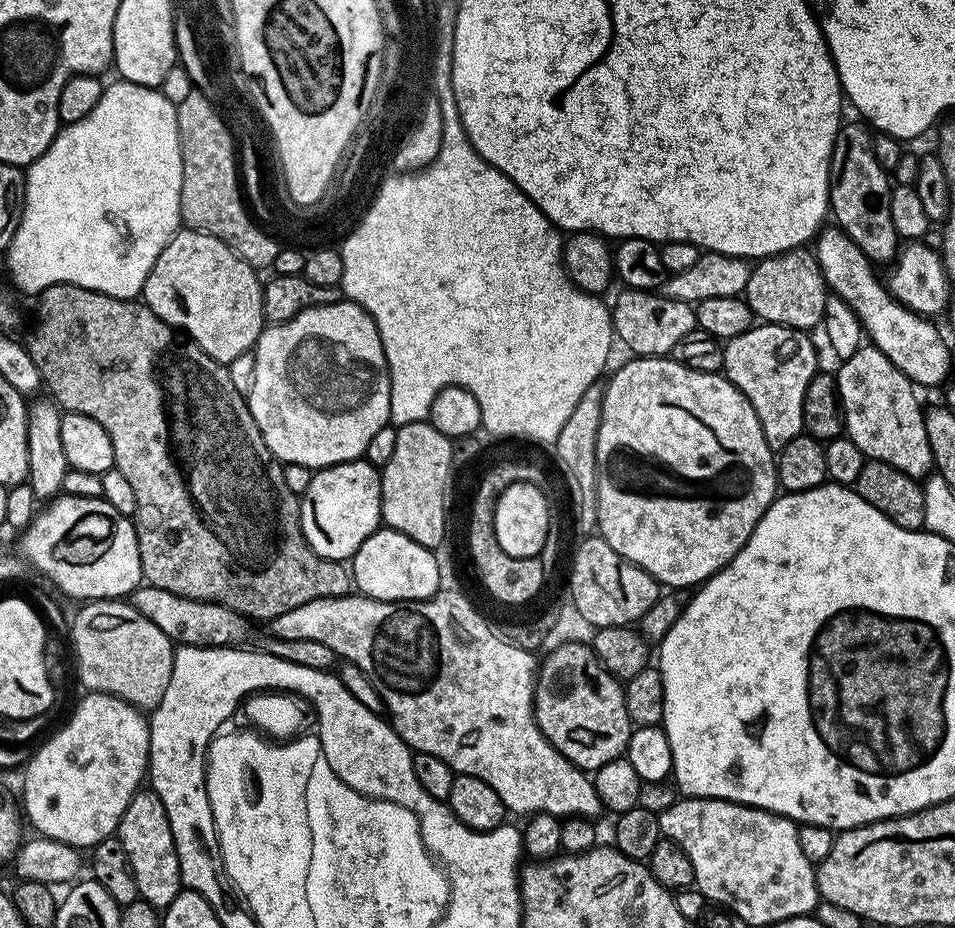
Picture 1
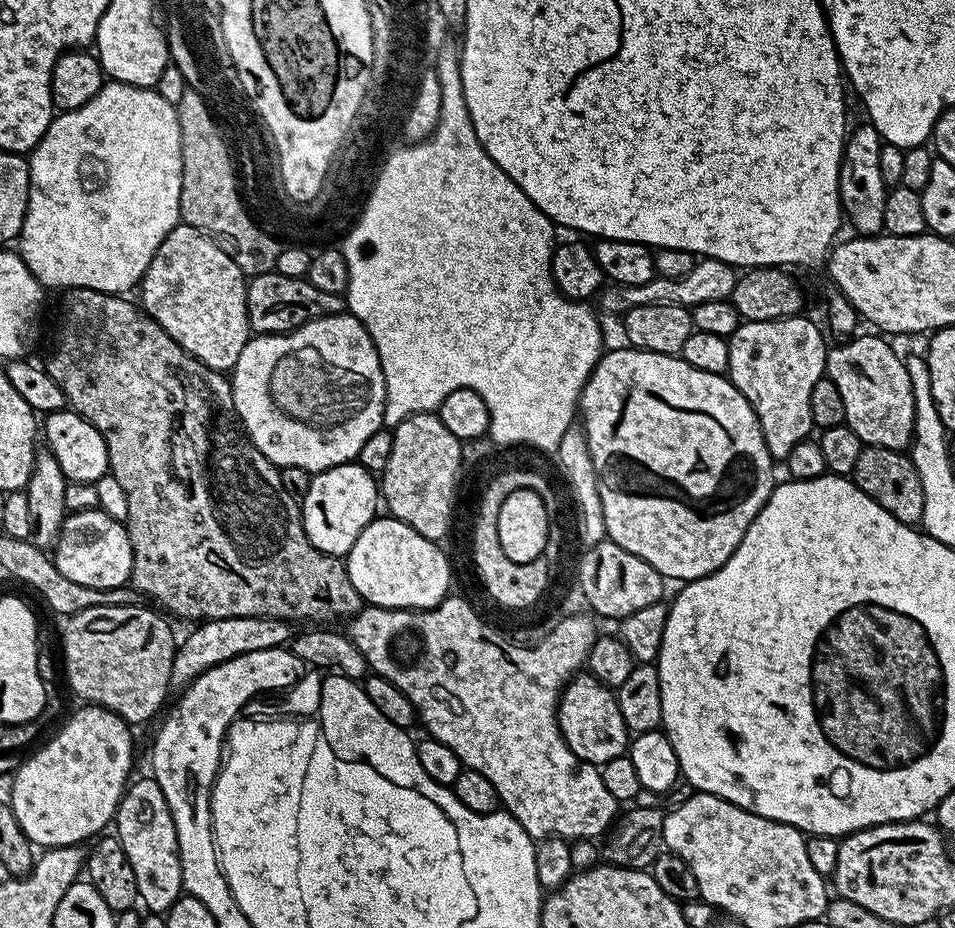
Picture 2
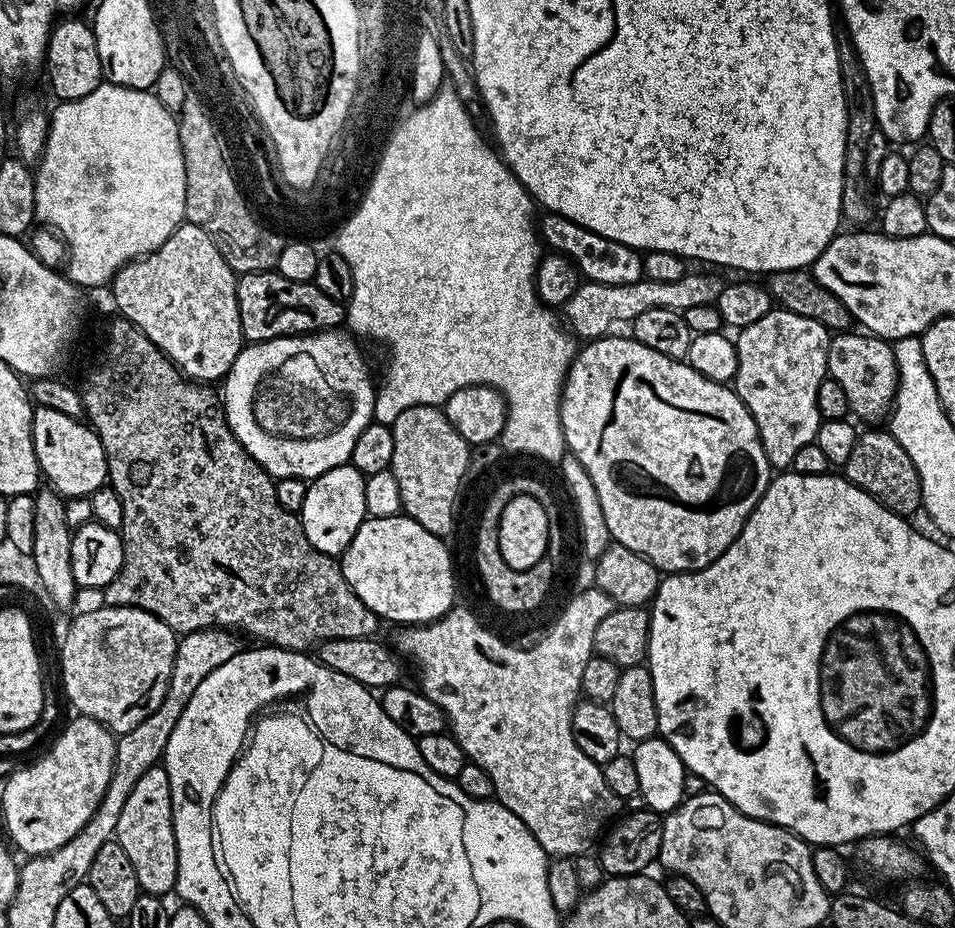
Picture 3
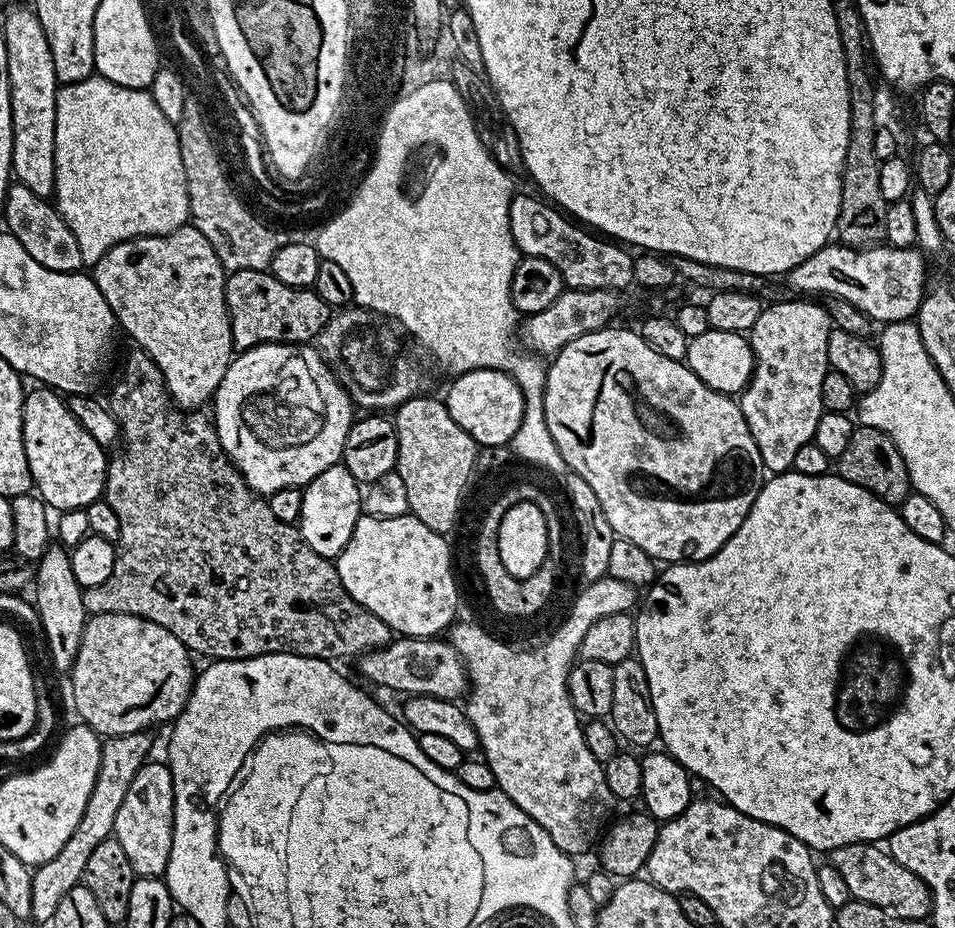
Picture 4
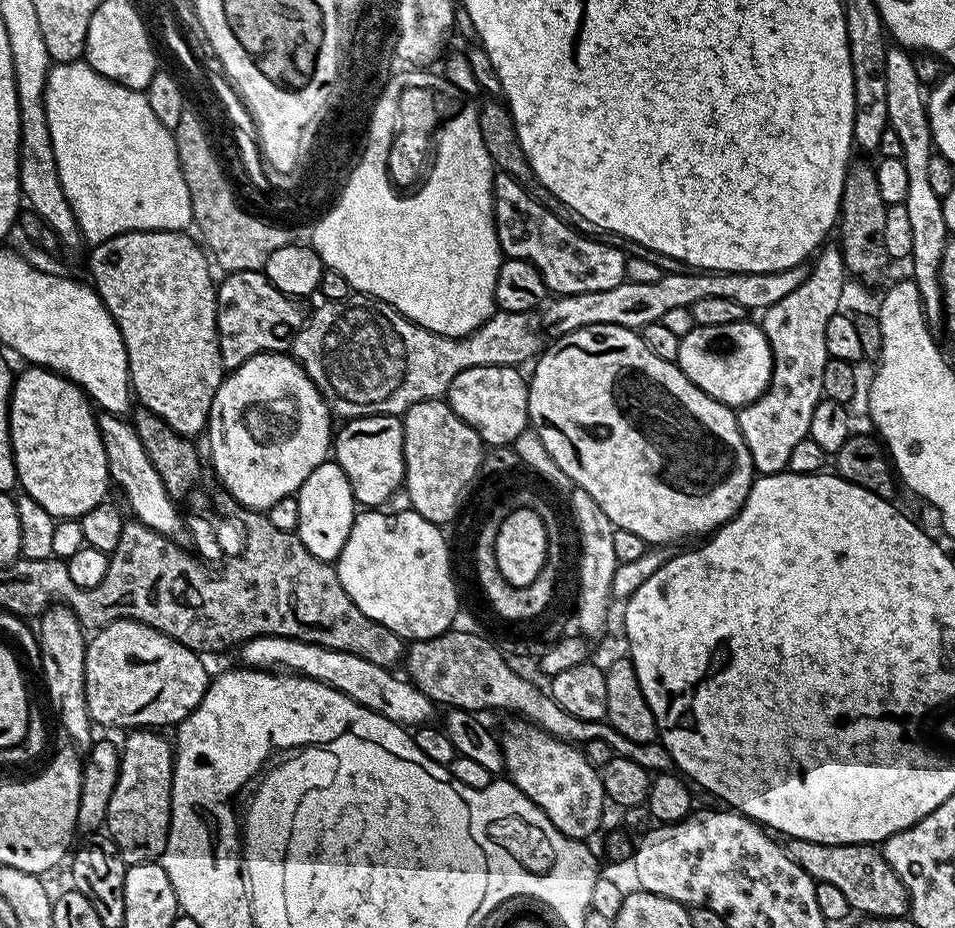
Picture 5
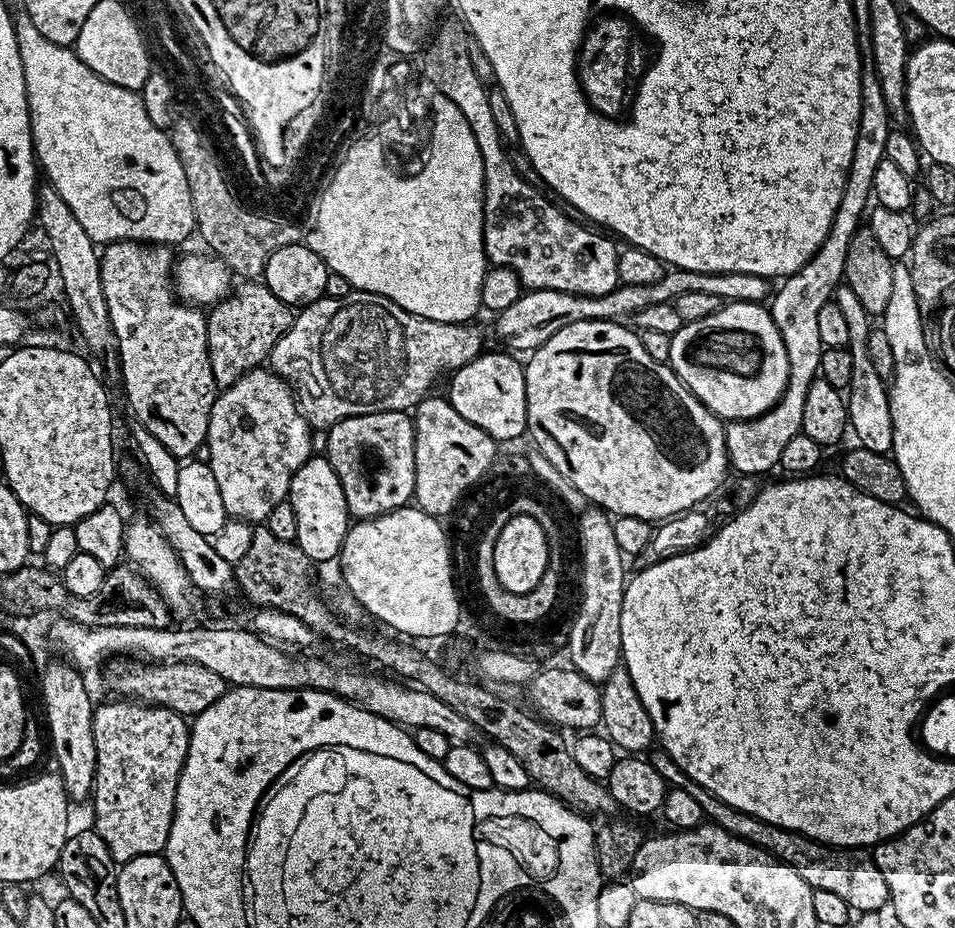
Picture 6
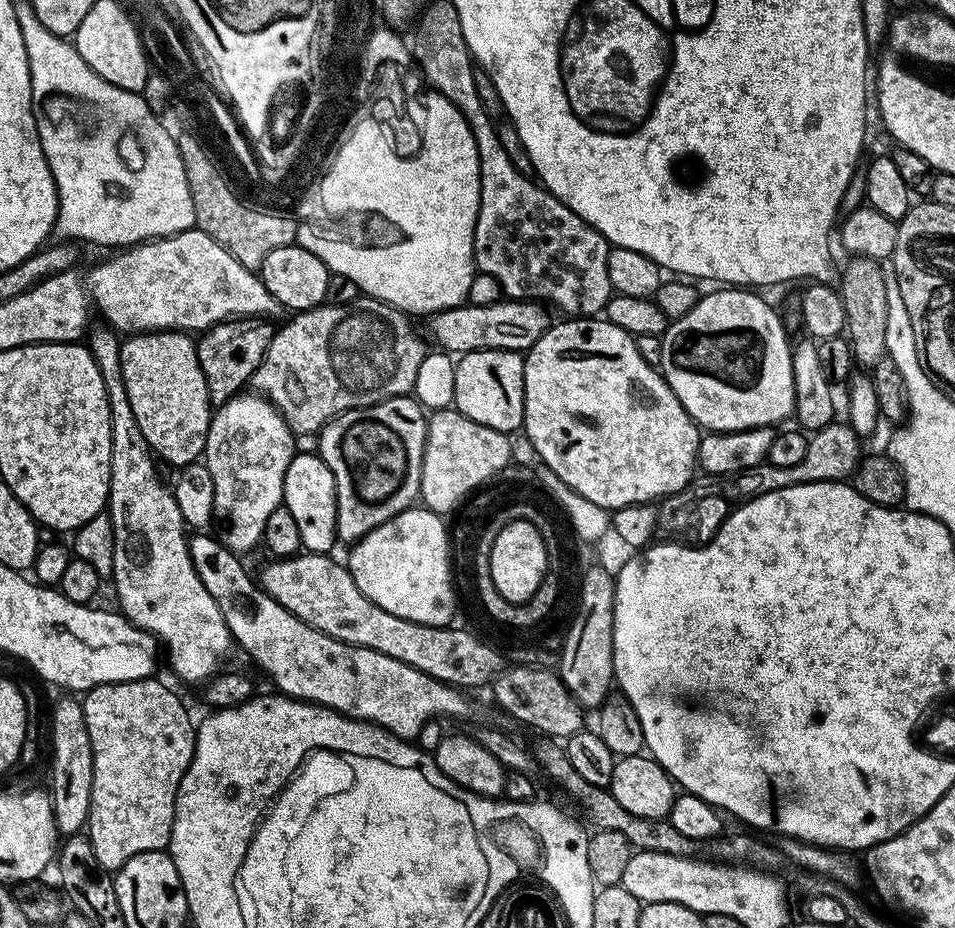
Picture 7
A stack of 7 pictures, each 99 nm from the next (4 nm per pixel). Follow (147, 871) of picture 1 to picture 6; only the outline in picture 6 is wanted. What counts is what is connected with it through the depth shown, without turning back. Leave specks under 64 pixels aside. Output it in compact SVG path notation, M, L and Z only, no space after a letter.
M108 698L105 704L97 703L92 713L92 725L94 726L94 746L96 747L96 782L94 785L94 801L96 800L96 824L94 831L106 842L110 854L117 862L133 860L139 856L154 856L163 853L170 826L174 818L176 809L176 791L178 790L178 778L182 774L182 766L186 762L188 753L188 734L190 724L185 717L178 715L174 710L169 708L158 708L154 704L142 704L131 698Z

